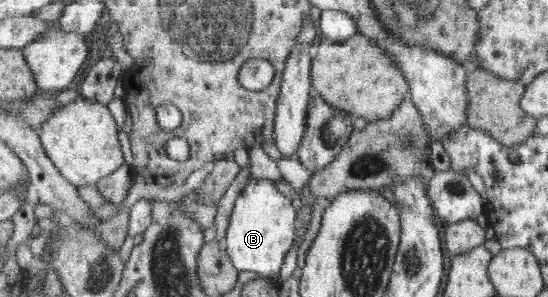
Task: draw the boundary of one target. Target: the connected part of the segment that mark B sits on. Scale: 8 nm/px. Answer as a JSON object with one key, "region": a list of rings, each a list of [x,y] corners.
{"region":[[[251,179],[238,197],[232,214],[224,247],[239,271],[252,271],[261,278],[278,280],[288,251],[297,237],[297,211],[289,196],[284,195],[277,183],[268,179]]]}

